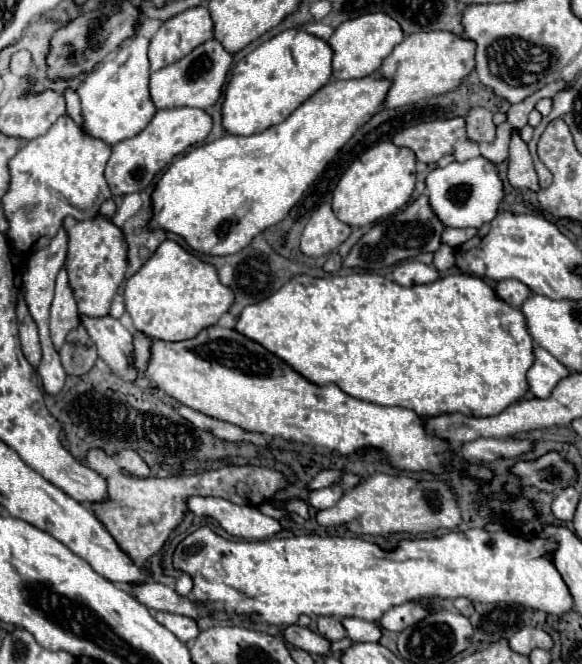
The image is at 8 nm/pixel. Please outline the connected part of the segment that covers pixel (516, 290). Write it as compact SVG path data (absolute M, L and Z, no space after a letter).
M512 278L498 282L498 284L494 286L494 292L496 292L496 296L498 296L500 300L504 300L506 304L510 304L510 306L514 306L514 308L522 306L522 302L530 296L530 288L524 286L522 282L518 282L518 280L512 280Z

